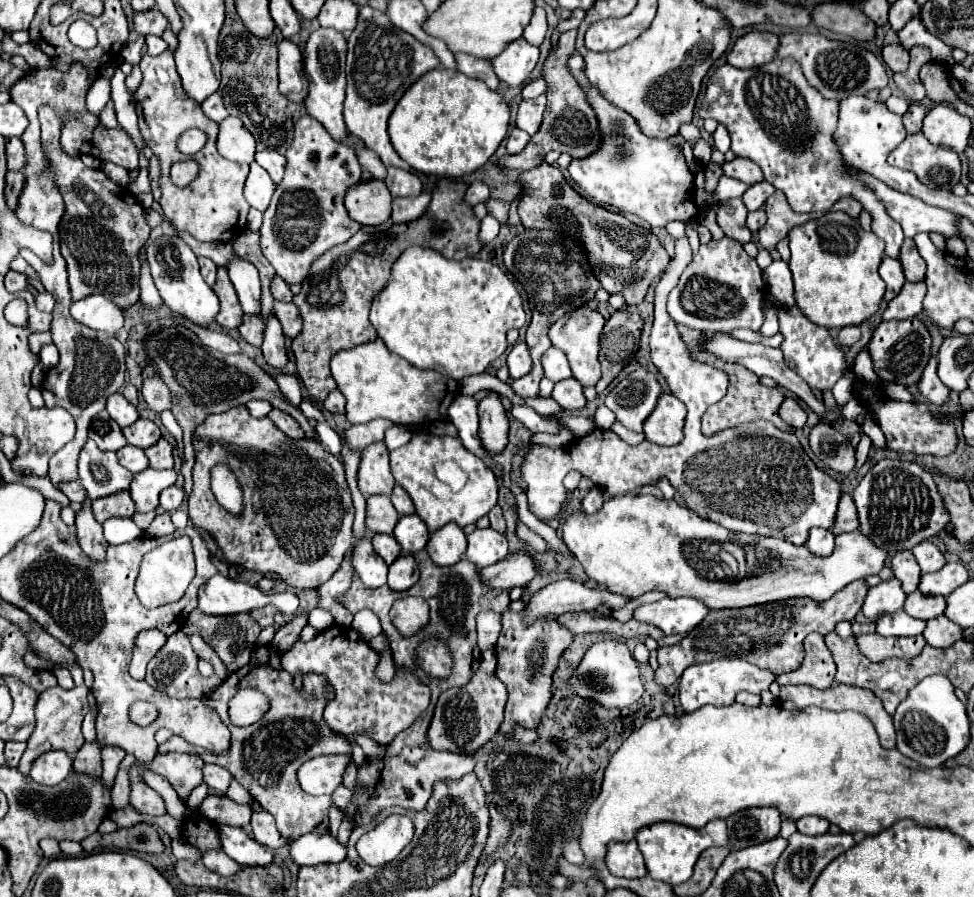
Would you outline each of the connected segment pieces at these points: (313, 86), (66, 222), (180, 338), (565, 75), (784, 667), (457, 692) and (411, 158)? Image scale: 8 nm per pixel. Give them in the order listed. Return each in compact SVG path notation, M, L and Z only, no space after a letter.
M319 28L317 32L313 32L307 40L307 48L305 48L305 74L309 78L309 96L305 98L305 108L307 114L313 116L315 120L319 120L321 124L325 124L325 130L333 136L333 140L349 146L355 150L359 164L363 166L363 170L371 172L373 178L385 178L387 168L383 166L381 158L369 150L359 138L353 138L343 122L343 100L345 100L345 38L341 32L337 30L329 30L329 28Z
M39 108L39 120L41 140L45 144L51 168L55 170L57 186L61 188L67 204L59 234L73 300L81 300L91 294L103 294L127 310L139 300L139 252L151 232L145 222L145 210L133 194L129 196L123 186L111 182L105 172L87 170L81 160L73 160L61 152L59 136L63 118L55 108Z
M177 326L177 328L163 328L159 334L149 338L145 342L145 352L149 360L155 364L159 376L165 380L165 384L171 388L173 396L177 396L177 406L173 406L173 416L183 428L183 448L193 446L193 432L199 424L205 422L209 414L227 412L229 408L247 404L249 400L261 398L269 400L273 408L281 408L289 412L303 428L307 440L319 440L315 428L309 424L309 420L303 416L301 408L293 406L279 390L275 378L267 374L261 366L257 366L253 360L249 364L249 356L245 352L239 352L235 356L225 356L213 348L207 348L201 344L197 334L191 328Z
M575 30L563 32L559 38L559 44L557 44L557 50L543 64L543 78L545 78L549 90L547 90L547 108L545 108L545 116L543 116L543 124L541 124L539 132L531 138L525 152L515 154L515 156L503 156L499 160L499 166L507 168L507 170L523 170L525 172L525 170L533 170L533 168L541 166L541 162L545 160L545 156L551 150L567 152L573 158L587 158L593 152L597 152L597 148L601 144L597 114L591 108L591 104L587 102L583 88L577 84L577 80L573 78L573 74L567 68L567 60L575 52L575 36L577 36Z
M859 580L841 588L825 602L787 600L781 604L763 604L753 608L713 610L679 644L659 648L657 652L659 668L655 672L655 682L667 688L681 678L685 668L701 662L711 662L717 658L741 658L759 668L767 668L777 676L783 672L793 672L803 662L805 636L811 632L819 632L821 636L827 636L837 622L853 620L855 614L861 610L865 594L867 594L867 586L863 580Z
M493 650L481 654L481 668L473 674L471 682L463 688L451 688L439 696L435 716L429 726L429 744L435 750L453 750L453 752L475 752L479 746L489 742L497 728L501 726L503 708L507 702L505 684L495 676L497 656Z
M435 68L421 76L397 102L391 118L389 118L389 136L391 144L397 150L397 154L415 170L421 174L435 174L441 178L461 178L465 174L471 174L479 170L499 148L503 142L507 128L509 128L511 110L505 98L489 90L485 82L473 80L457 70L447 68Z

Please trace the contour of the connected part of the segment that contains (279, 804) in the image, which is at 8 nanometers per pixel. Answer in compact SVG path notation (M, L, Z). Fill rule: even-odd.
M257 644L253 650L253 660L237 670L231 672L221 686L207 696L207 702L215 712L221 716L223 724L231 730L231 748L221 754L205 752L193 748L193 744L187 744L179 736L173 736L165 744L159 744L157 752L185 752L185 754L197 754L203 758L203 762L219 764L229 768L233 772L235 780L249 790L249 794L275 818L277 830L283 836L299 838L307 832L325 834L327 822L329 822L329 806L333 804L331 796L309 796L301 790L297 782L297 770L313 756L323 754L351 754L351 742L335 734L323 720L323 710L327 706L327 678L321 674L305 674L303 676L303 690L297 692L293 688L293 676L281 668L279 652L273 646ZM237 688L257 688L265 692L271 700L269 712L259 720L259 724L251 724L249 728L239 728L229 724L227 714L227 702L231 700L233 692Z

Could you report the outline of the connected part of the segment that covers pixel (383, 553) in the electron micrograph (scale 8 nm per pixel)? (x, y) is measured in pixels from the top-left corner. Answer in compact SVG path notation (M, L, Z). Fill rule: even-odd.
M375 534L371 538L375 552L385 560L385 564L393 564L401 556L401 544L389 534Z

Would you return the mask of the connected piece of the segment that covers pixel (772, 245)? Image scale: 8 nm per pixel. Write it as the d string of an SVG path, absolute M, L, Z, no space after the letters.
M775 192L767 202L765 202L765 212L767 212L767 224L759 230L759 242L765 250L775 250L777 242L783 240L791 228L805 224L811 214L797 214L789 208L783 192Z

